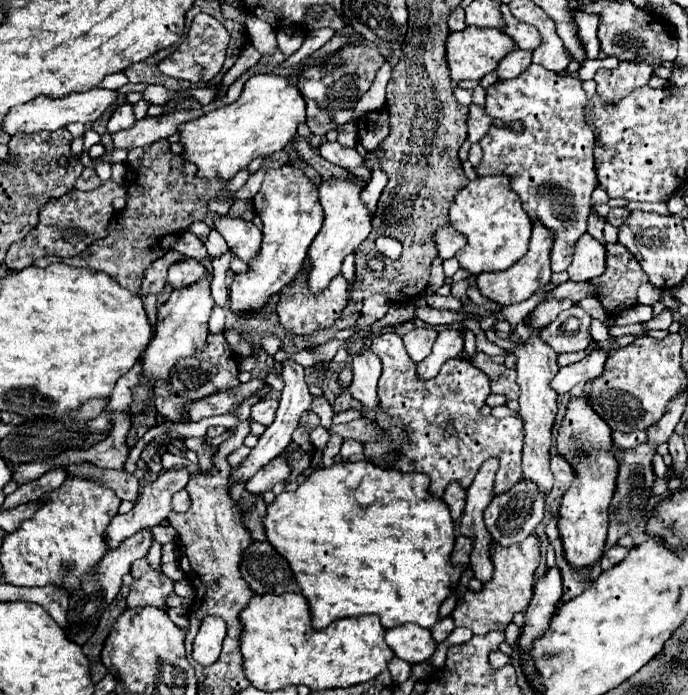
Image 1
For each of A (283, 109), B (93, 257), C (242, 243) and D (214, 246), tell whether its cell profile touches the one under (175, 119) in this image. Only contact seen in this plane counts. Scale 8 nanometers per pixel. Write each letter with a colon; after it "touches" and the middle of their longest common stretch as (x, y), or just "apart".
A: touches (187, 121)
B: touches (148, 145)
C: apart
D: apart

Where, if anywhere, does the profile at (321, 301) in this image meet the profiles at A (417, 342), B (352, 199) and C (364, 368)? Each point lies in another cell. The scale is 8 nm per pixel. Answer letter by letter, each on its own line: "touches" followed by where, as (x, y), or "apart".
A: apart
B: touches (322, 289)
C: apart

